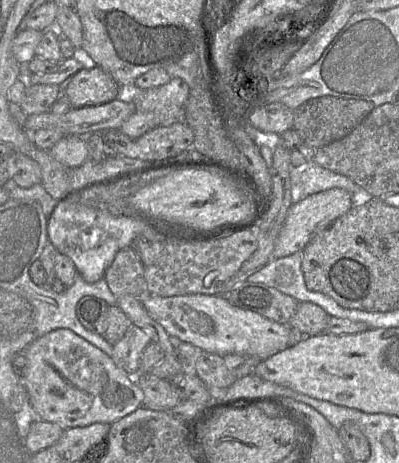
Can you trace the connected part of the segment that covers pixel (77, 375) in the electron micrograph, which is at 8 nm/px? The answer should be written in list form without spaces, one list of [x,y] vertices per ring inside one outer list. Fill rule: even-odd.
[[[70,329],[51,331],[32,341],[19,353],[23,353],[27,361],[21,377],[33,409],[41,420],[55,423],[64,430],[93,423],[111,425],[143,406],[144,393],[135,377],[118,368],[110,356]]]

